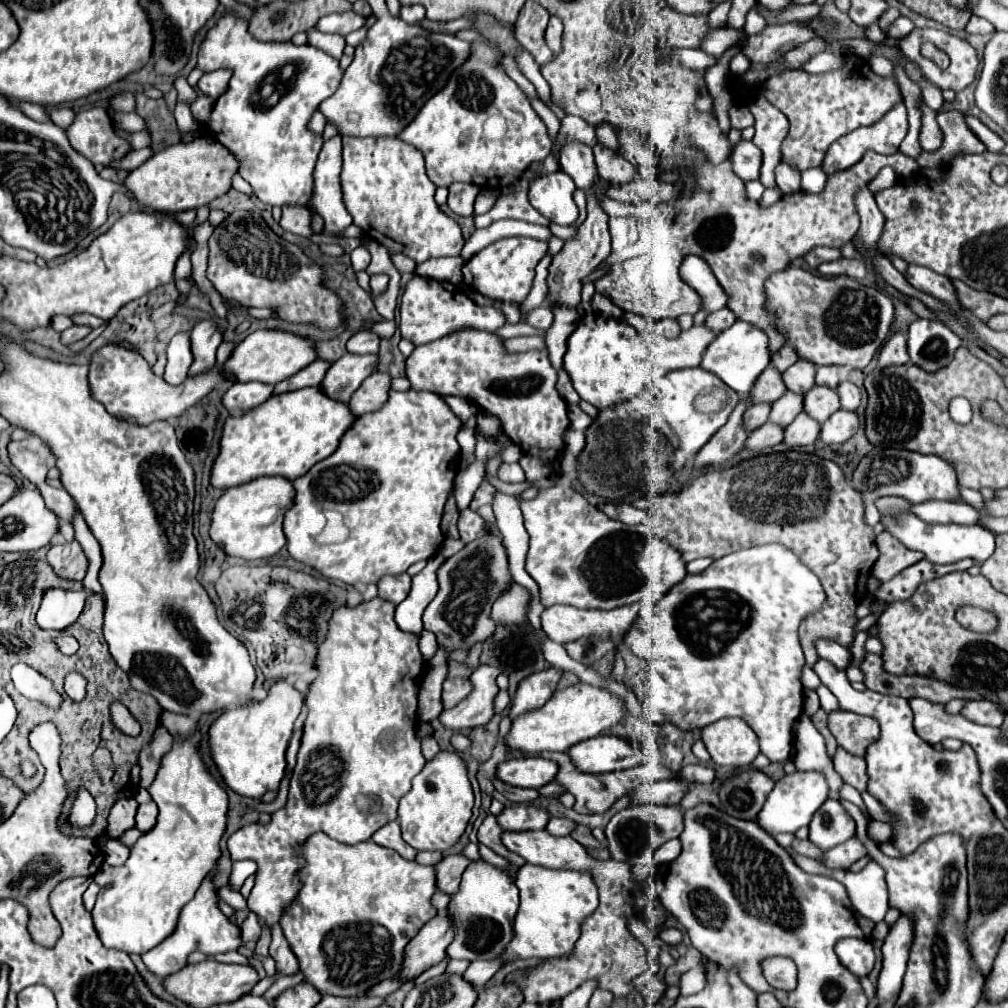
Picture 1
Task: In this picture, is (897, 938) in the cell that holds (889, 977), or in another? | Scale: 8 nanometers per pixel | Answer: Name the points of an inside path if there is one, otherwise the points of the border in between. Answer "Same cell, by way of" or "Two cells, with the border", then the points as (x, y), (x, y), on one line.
Same cell, by way of (891, 975)

